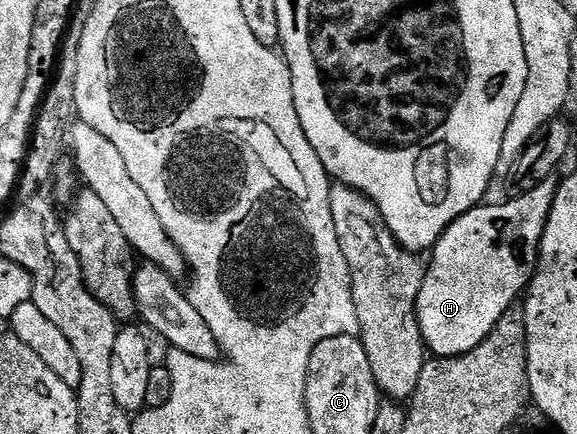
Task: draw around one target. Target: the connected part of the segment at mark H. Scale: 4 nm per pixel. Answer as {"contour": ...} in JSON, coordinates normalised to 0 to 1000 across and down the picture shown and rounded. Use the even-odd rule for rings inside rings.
{"contour":[[[957,403],[924,440],[901,454],[872,459],[867,472],[832,468],[794,500],[761,544],[754,571],[745,576],[747,604],[738,604],[730,671],[719,700],[733,793],[745,811],[749,804],[754,823],[790,823],[820,809],[820,800],[832,795],[847,763],[854,763],[868,726],[880,721],[901,691],[903,677],[927,634],[927,613],[934,608],[934,562],[969,422],[971,410]]]}

